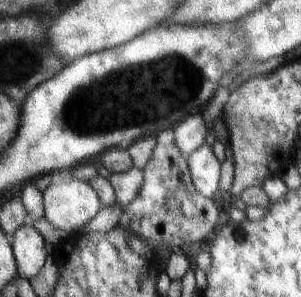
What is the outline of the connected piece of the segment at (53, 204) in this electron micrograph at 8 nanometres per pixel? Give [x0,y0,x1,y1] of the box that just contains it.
[42,174,103,231]

